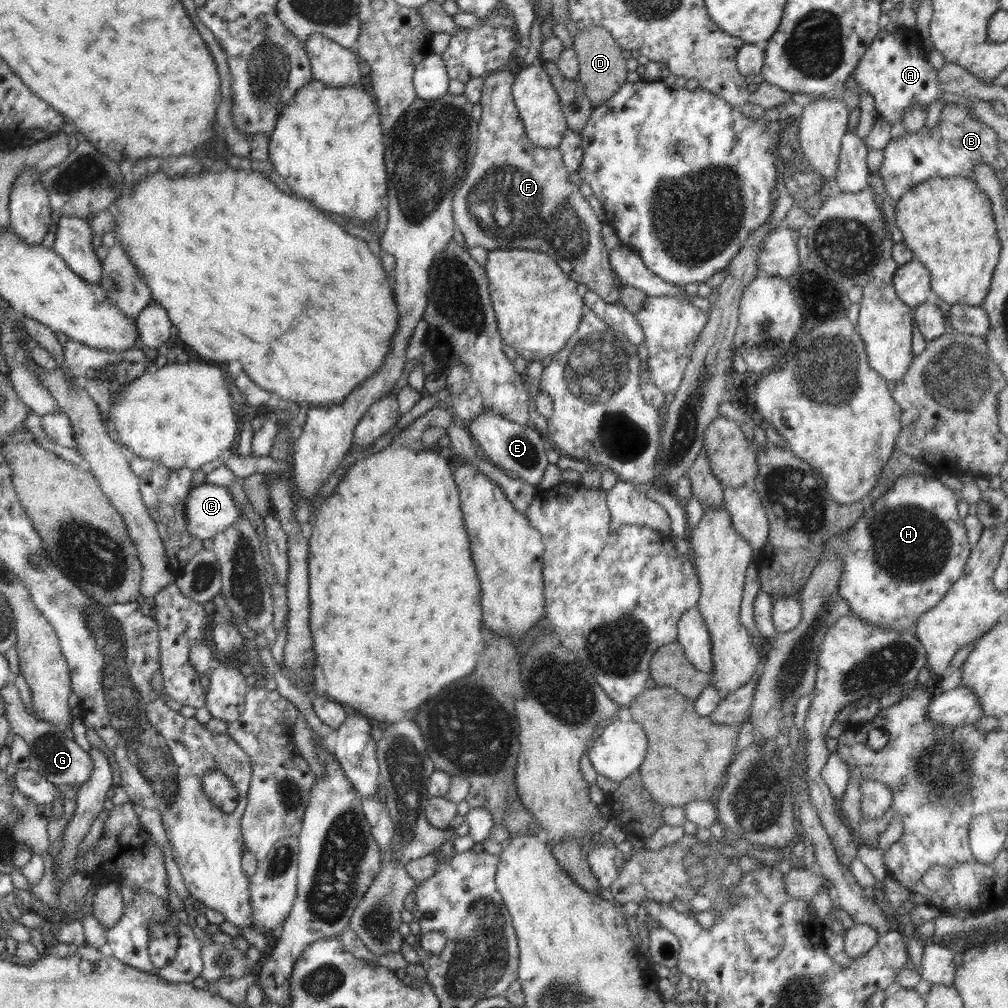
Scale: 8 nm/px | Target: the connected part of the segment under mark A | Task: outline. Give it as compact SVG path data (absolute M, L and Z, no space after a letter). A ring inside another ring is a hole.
M880 29L871 42L857 67L844 84L844 89L852 92L869 92L874 101L878 116L885 118L891 125L903 122L903 116L914 105L930 107L936 100L941 102L944 92L940 90L937 71L929 60L920 53L920 48L908 38L908 46L898 31Z

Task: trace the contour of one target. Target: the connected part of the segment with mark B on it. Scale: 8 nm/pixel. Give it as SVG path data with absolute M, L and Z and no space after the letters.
M959 102L944 106L937 125L933 129L924 127L920 132L905 132L900 138L892 138L883 149L879 175L885 192L891 200L898 200L915 184L932 177L963 176L973 179L973 168L978 163L992 167L996 162L999 136L997 132L979 119L972 119L970 110Z

